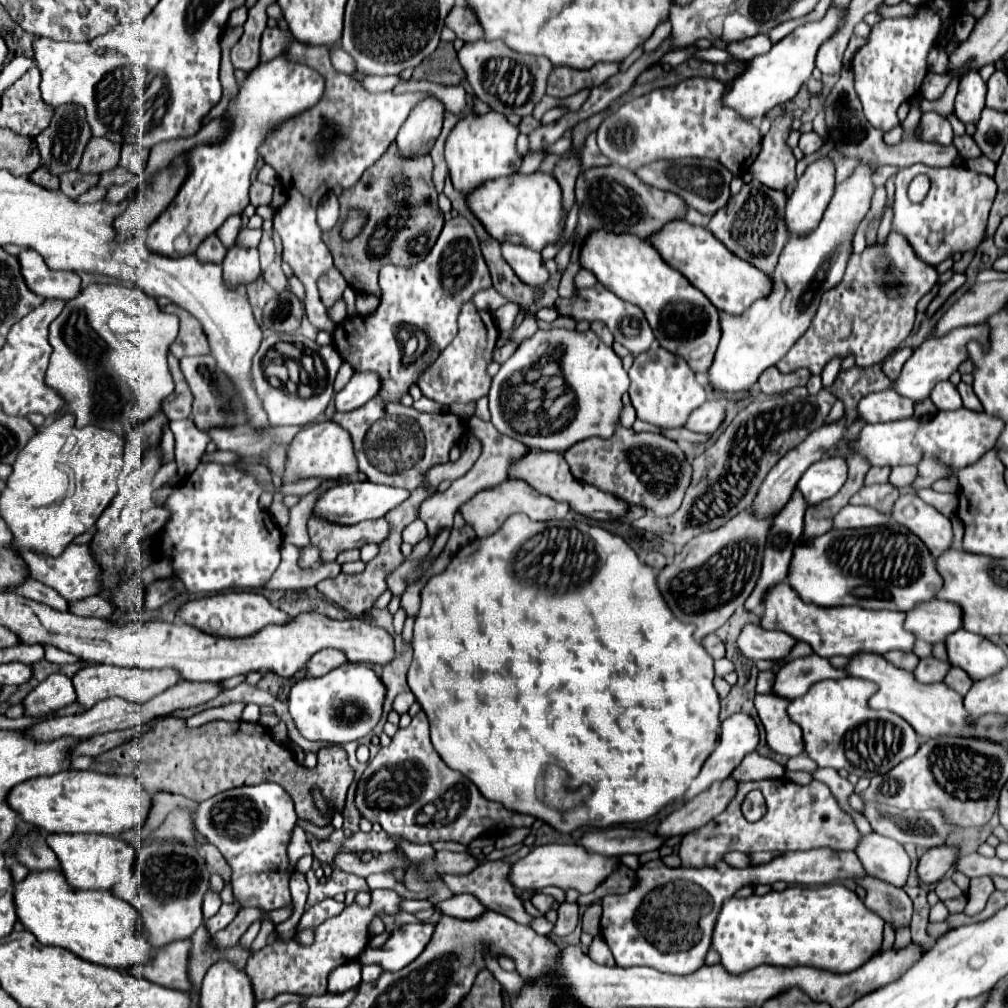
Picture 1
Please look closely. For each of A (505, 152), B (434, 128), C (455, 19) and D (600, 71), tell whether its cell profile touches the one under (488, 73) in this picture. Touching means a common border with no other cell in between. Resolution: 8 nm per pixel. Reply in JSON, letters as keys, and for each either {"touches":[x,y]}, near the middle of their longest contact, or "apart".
{"A":{"touches":[498,111]},"B":"apart","C":{"touches":[474,40]},"D":{"touches":[546,79]}}

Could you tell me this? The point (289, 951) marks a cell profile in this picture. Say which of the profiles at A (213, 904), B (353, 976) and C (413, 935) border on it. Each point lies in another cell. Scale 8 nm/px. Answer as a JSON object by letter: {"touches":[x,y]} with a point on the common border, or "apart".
{"A":"apart","B":{"touches":[335,968]},"C":{"touches":[362,952]}}

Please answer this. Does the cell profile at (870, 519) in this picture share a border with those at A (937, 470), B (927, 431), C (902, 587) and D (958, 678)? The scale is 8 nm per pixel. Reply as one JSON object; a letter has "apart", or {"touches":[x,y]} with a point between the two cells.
{"A":"apart","B":"apart","C":{"touches":[861,526]},"D":"apart"}

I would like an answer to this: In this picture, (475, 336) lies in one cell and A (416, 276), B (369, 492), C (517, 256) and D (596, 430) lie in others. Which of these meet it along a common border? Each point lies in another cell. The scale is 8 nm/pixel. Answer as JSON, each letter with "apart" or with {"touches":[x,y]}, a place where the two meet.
{"A":{"touches":[446,345]},"B":"apart","C":"apart","D":{"touches":[489,386]}}

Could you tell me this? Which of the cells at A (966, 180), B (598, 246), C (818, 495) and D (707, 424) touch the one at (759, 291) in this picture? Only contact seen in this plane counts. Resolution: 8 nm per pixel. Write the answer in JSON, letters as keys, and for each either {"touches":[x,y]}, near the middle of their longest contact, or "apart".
{"A":"apart","B":{"touches":[684,276]},"C":"apart","D":"apart"}

